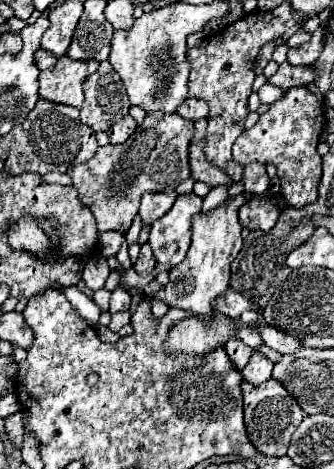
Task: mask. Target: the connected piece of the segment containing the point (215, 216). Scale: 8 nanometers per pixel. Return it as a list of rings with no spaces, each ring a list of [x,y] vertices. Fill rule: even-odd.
[[[242,195],[232,197],[224,201],[220,207],[216,207],[210,213],[200,213],[192,219],[192,245],[184,257],[184,261],[170,269],[170,281],[164,285],[162,299],[168,307],[184,309],[190,313],[190,317],[176,321],[178,325],[168,331],[168,337],[162,345],[166,355],[172,353],[188,353],[196,357],[204,357],[208,353],[214,353],[214,349],[220,349],[226,345],[228,337],[240,337],[246,341],[252,349],[262,345],[262,339],[258,333],[248,331],[244,327],[236,327],[236,323],[222,313],[216,313],[214,301],[216,297],[222,297],[228,289],[230,281],[230,263],[242,249],[242,237],[240,237],[240,223],[236,211],[240,205],[244,205],[246,199]]]

